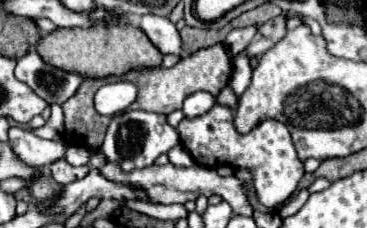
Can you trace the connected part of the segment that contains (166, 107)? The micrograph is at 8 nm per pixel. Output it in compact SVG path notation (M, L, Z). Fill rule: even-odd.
M215 44L209 48L201 48L195 54L181 58L173 68L161 70L161 68L141 68L141 70L129 70L119 80L127 80L137 86L137 100L129 106L131 110L145 110L145 112L155 112L155 114L169 114L177 108L181 108L183 98L197 92L205 90L213 96L217 96L231 78L233 62L231 54L223 44Z

